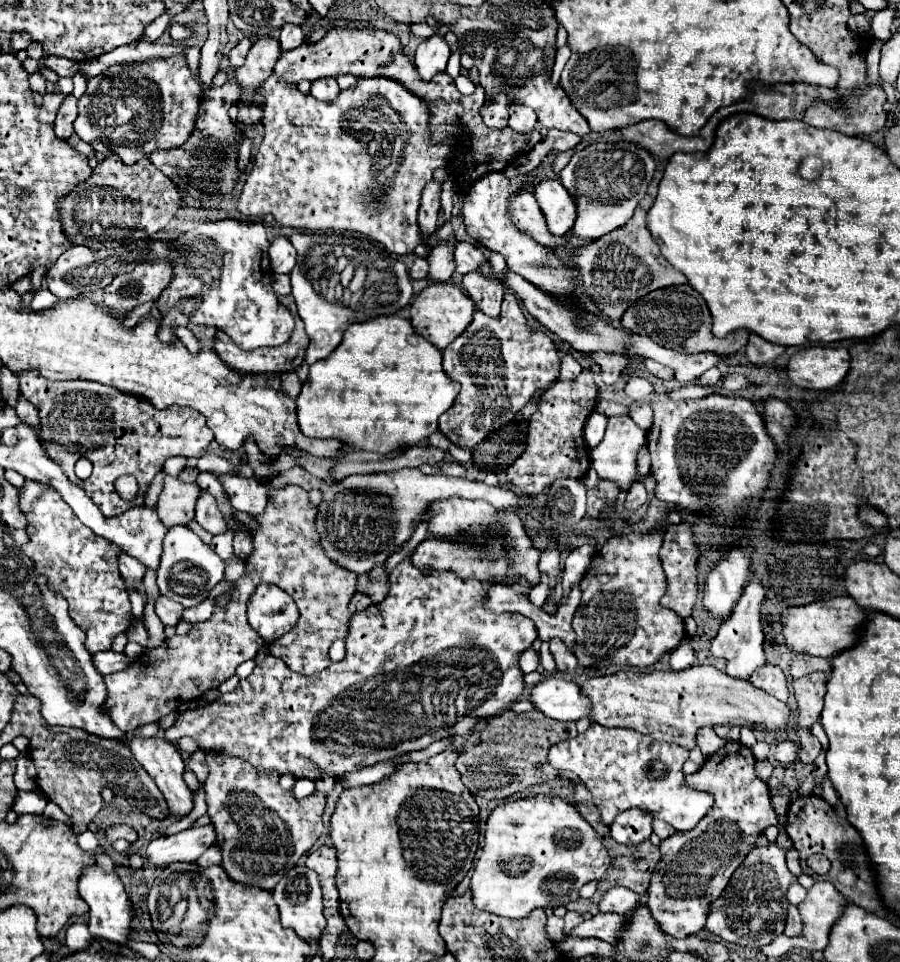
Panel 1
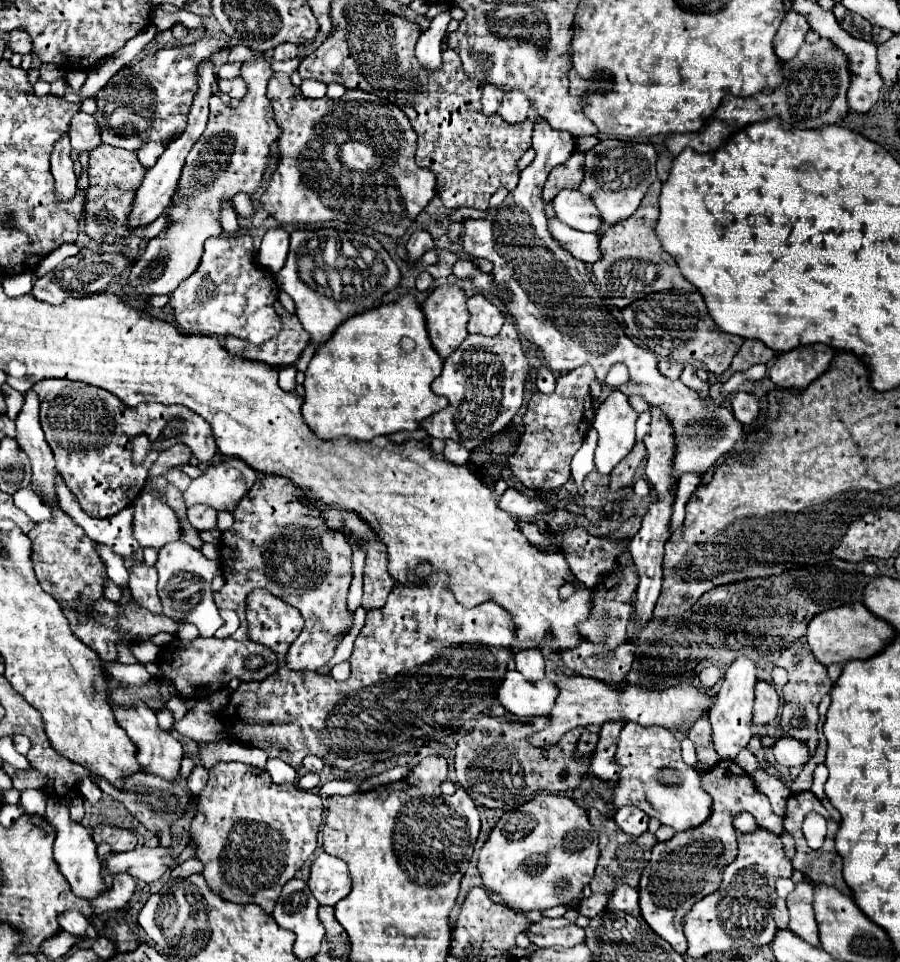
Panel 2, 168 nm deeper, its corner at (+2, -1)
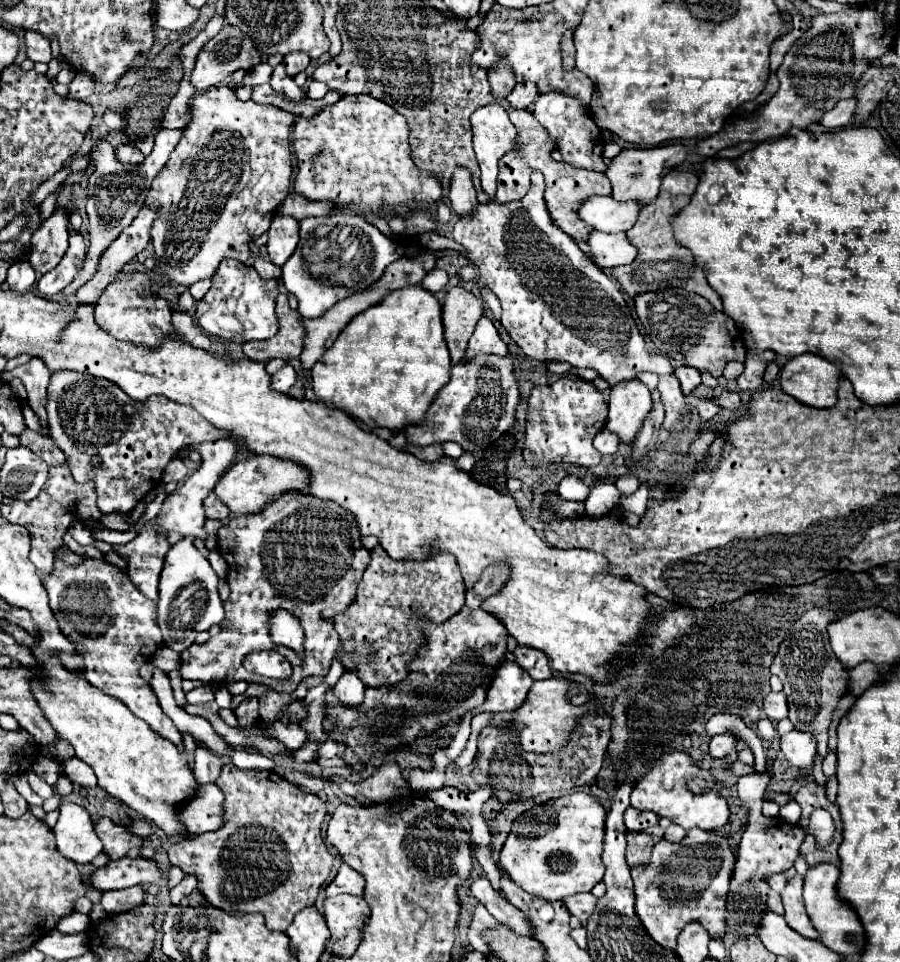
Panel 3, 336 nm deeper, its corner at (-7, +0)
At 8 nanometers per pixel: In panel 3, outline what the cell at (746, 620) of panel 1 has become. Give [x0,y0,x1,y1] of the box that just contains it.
[708,735,738,759]

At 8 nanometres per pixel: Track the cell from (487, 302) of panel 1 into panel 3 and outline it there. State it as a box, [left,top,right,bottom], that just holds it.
[466,317,508,361]

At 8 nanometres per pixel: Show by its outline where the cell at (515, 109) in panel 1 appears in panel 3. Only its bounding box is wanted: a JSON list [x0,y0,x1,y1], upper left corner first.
[506,81,538,109]

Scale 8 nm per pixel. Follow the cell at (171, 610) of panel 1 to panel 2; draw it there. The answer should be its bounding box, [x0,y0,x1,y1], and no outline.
[129,564,163,614]

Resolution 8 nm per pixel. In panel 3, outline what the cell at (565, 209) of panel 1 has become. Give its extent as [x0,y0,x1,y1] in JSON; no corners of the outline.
[580,197,640,233]

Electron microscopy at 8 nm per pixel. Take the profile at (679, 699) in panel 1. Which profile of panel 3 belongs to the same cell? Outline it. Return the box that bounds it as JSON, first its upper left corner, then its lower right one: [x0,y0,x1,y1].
[490,677,596,753]

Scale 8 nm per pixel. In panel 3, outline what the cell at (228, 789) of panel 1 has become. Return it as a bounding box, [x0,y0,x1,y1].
[168,763,332,931]

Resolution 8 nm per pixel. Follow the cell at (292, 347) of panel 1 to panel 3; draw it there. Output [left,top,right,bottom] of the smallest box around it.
[244,293,304,363]

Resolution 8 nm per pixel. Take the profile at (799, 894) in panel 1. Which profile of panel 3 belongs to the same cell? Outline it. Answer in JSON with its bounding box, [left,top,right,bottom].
[766,869,794,893]

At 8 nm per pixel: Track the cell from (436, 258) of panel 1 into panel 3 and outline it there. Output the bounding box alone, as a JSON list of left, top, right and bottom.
[448,167,478,217]

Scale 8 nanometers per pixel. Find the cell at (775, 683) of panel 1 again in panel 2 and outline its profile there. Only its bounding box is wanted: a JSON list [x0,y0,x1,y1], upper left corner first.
[753,680,779,726]

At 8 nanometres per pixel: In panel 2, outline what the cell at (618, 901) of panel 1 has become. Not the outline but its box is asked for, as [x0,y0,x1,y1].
[579,894,611,918]

